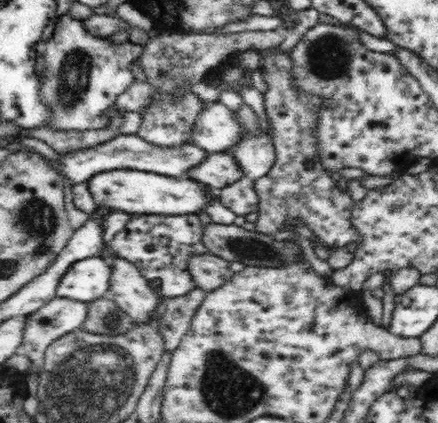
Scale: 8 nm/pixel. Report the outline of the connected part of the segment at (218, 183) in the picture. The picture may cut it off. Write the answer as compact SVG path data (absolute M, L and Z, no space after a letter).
M207 152L207 158L199 166L191 168L186 178L213 189L223 189L241 180L243 171L231 153Z

